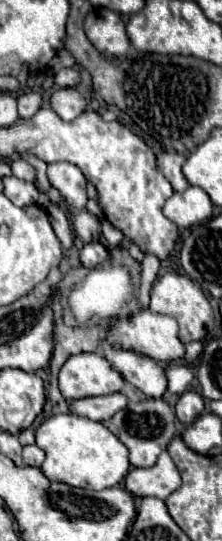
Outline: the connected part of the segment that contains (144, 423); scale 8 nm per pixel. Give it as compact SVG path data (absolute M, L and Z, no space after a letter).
M146 399L122 409L104 425L128 447L132 467L152 467L174 435L174 413L162 399Z

